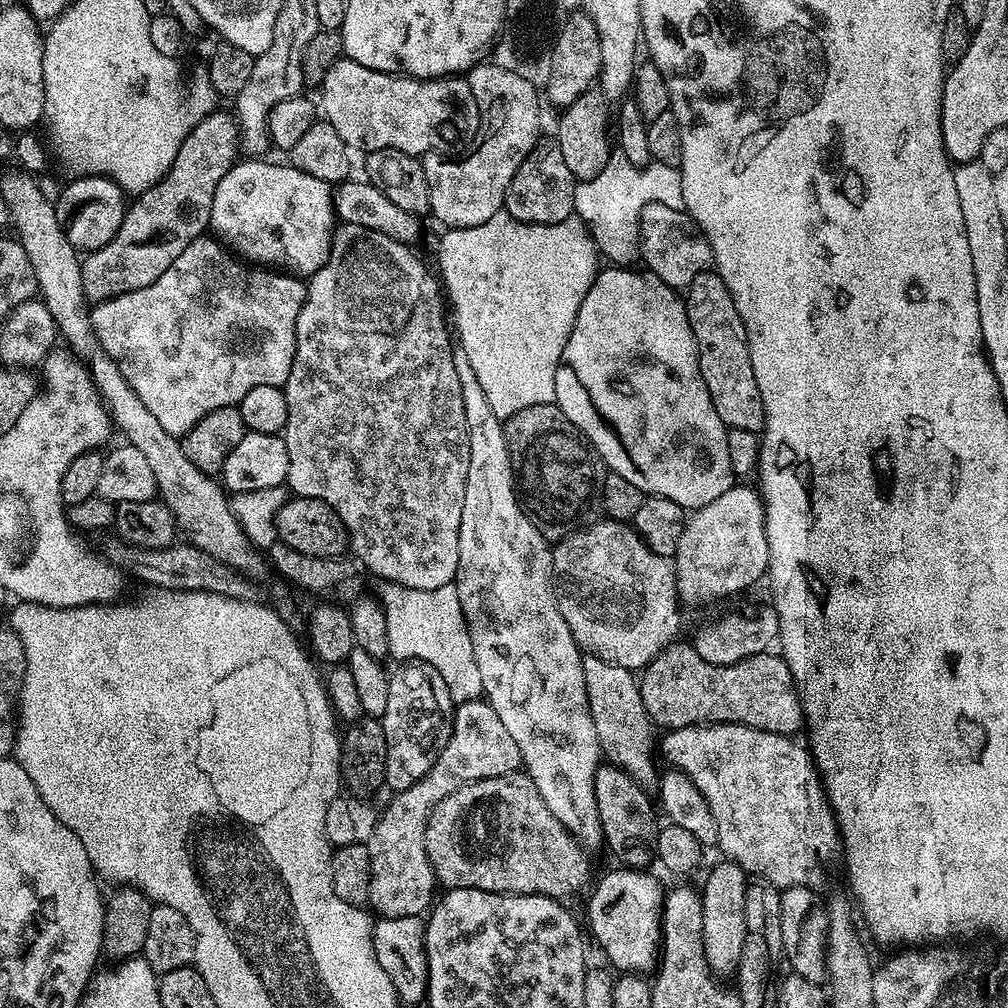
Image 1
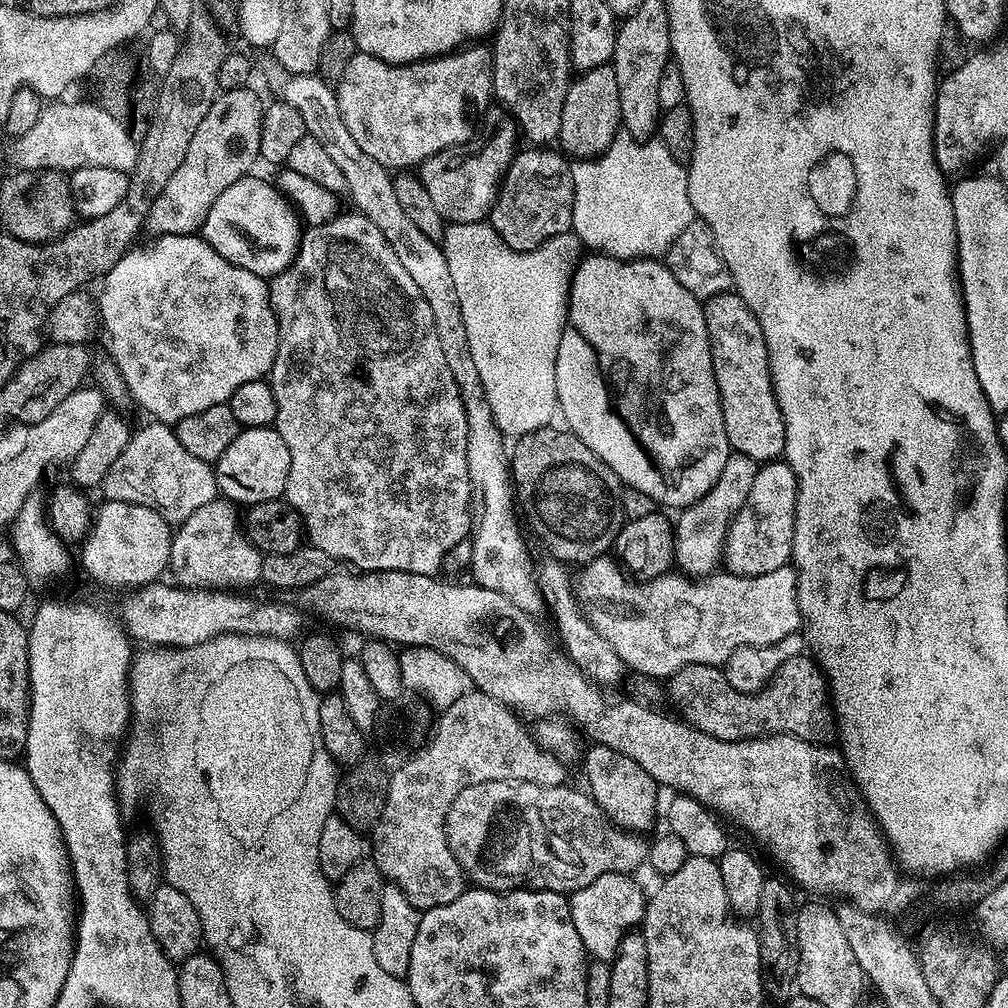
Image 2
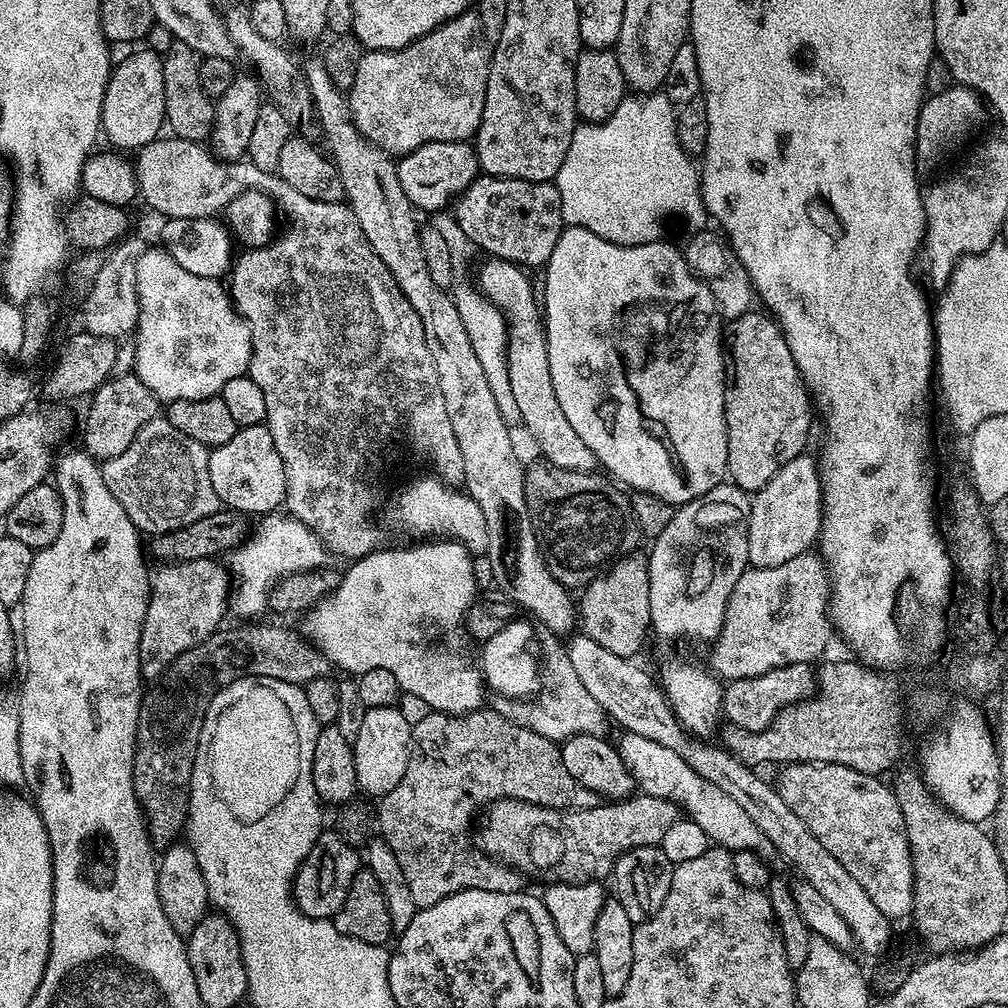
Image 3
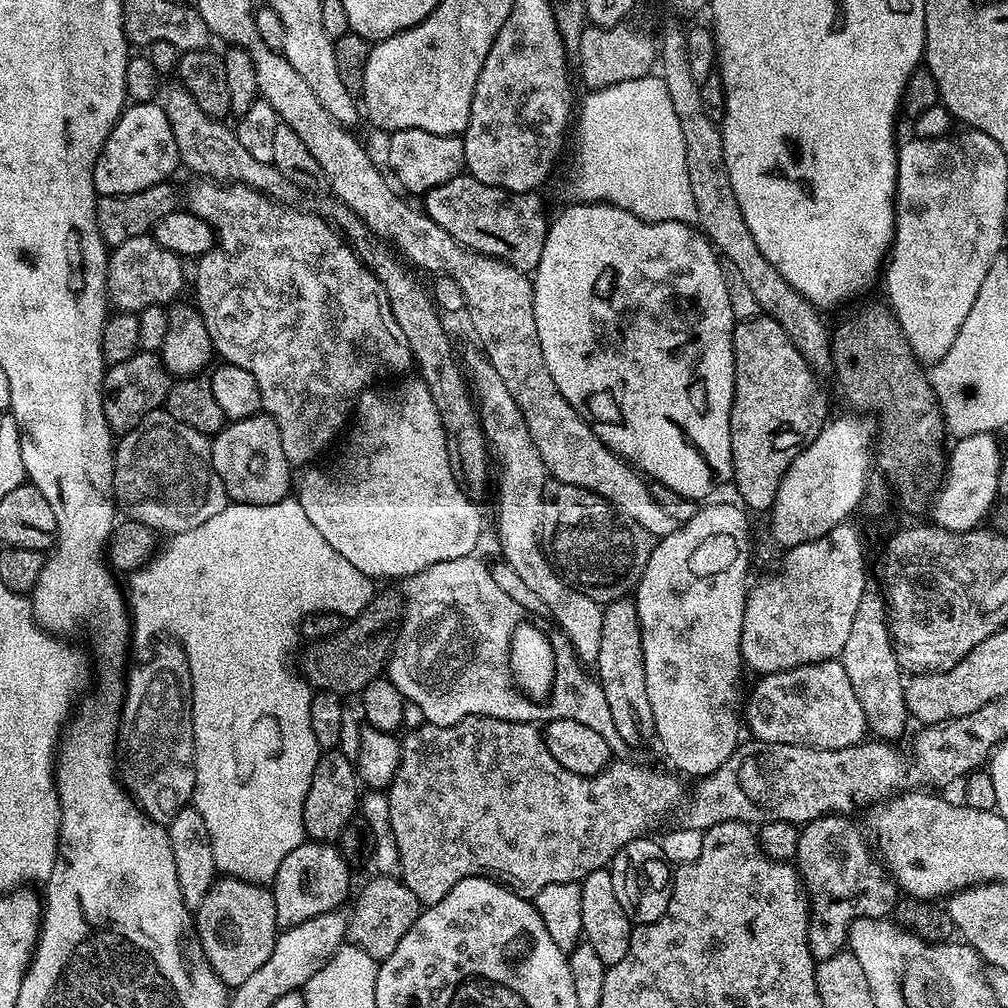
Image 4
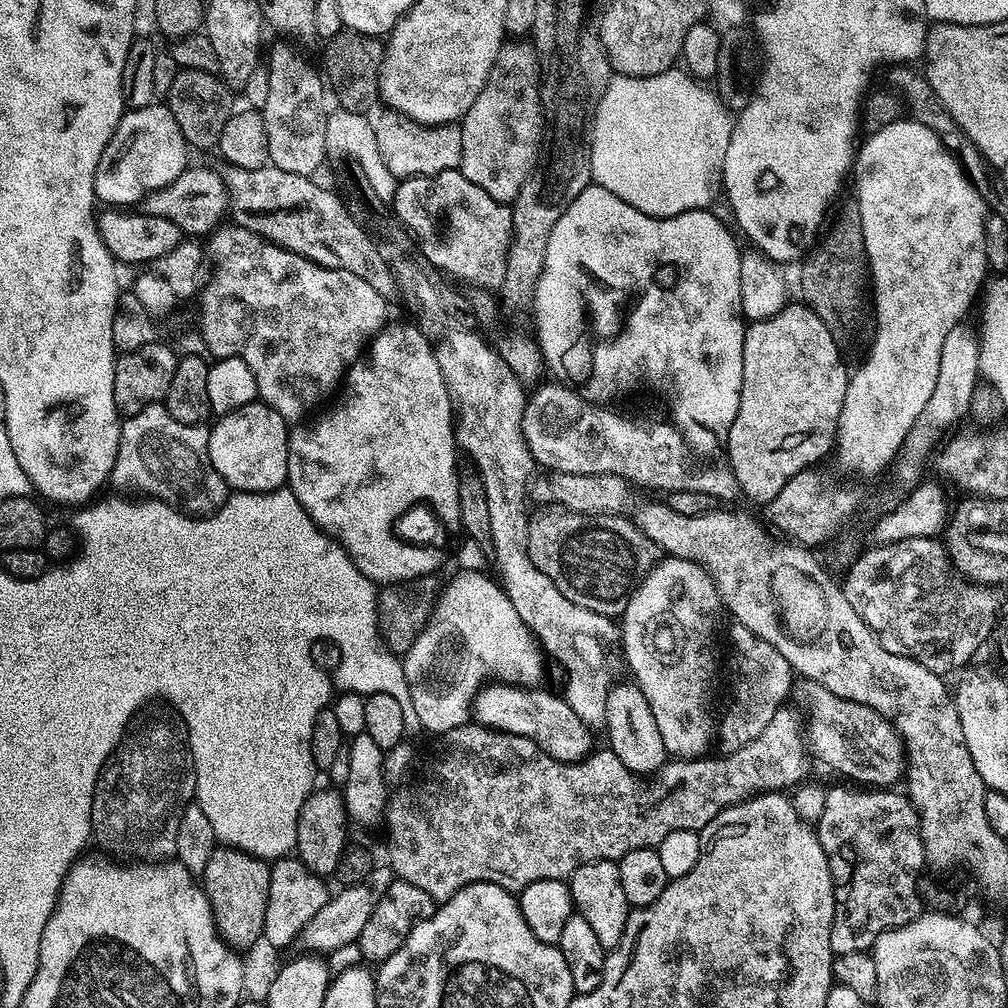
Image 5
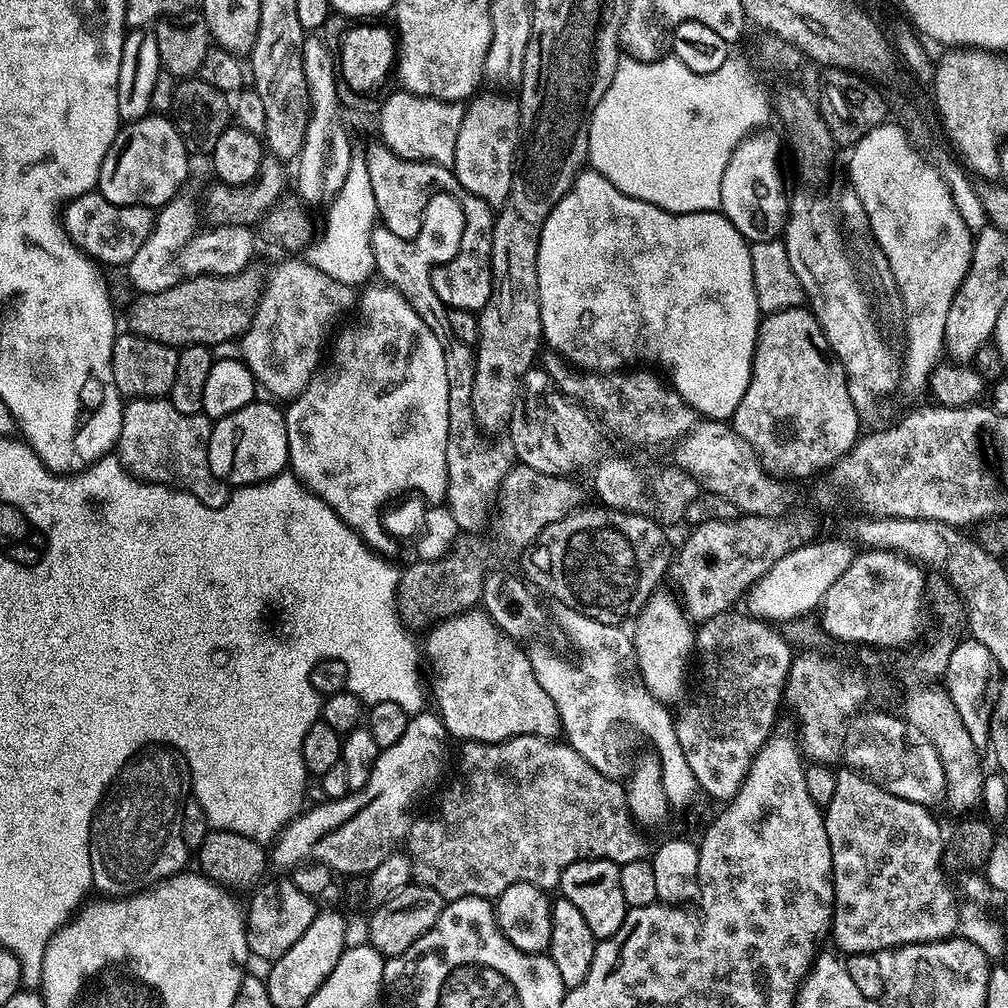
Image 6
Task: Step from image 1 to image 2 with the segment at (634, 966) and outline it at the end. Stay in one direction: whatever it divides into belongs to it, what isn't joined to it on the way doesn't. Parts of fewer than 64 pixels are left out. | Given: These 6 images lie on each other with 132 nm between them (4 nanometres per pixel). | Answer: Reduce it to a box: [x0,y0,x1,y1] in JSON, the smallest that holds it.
[571,872,646,962]

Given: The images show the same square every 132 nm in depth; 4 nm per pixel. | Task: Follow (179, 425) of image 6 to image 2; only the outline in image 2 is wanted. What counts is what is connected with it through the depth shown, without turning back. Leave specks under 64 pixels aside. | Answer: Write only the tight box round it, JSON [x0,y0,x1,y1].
[102,422,217,526]

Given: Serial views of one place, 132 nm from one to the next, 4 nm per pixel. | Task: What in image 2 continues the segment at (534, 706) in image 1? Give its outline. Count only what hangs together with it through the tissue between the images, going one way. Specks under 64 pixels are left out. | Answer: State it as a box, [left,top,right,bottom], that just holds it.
[466,410,542,614]

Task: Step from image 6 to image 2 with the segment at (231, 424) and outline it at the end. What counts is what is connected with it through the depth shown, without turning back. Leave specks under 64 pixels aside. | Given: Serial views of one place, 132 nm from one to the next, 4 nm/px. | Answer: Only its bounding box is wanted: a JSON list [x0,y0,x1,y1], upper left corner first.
[214,427,290,506]

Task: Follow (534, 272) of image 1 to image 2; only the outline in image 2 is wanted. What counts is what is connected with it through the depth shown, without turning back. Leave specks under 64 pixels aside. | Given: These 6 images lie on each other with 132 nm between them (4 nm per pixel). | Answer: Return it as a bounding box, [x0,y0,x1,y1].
[442,222,582,438]

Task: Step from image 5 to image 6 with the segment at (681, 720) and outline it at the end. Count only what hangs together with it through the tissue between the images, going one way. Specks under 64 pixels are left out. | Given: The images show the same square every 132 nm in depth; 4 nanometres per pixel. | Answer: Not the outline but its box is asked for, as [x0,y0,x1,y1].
[630,590,696,706]

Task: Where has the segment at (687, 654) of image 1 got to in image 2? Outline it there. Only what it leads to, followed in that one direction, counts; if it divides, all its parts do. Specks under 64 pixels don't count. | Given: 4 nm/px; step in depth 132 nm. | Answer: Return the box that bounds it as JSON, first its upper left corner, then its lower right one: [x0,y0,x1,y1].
[666,654,830,742]

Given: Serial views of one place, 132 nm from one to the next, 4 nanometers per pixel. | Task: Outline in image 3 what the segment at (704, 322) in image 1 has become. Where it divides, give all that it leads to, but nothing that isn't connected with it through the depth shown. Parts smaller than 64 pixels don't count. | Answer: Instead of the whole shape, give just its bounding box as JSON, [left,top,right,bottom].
[723,310,814,494]

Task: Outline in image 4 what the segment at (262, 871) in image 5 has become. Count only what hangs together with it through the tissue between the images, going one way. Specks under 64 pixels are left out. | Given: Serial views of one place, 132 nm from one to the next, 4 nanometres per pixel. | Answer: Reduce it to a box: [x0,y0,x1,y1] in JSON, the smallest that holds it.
[194,875,278,990]

